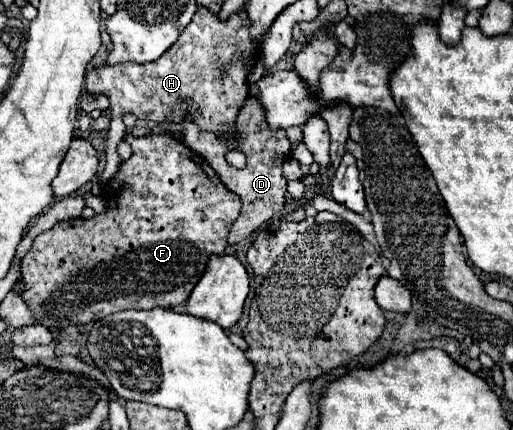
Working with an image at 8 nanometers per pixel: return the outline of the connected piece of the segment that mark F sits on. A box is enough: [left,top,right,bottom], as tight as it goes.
[22,135,242,331]

